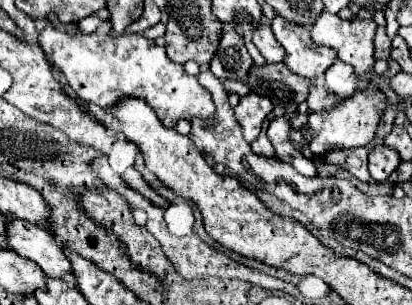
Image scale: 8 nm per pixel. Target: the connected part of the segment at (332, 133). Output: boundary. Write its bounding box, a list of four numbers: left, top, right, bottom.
[305,88,387,158]

